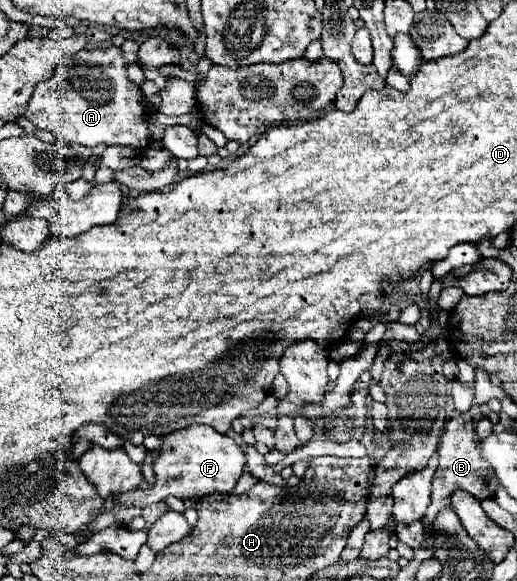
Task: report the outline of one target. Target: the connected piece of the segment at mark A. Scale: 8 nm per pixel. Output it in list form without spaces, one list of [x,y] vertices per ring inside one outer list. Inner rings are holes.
[[[116,46],[96,48],[96,50],[80,50],[70,60],[56,66],[50,80],[36,84],[32,98],[26,106],[24,116],[36,124],[40,130],[48,130],[56,136],[60,144],[80,144],[84,148],[94,148],[98,144],[106,146],[126,146],[134,152],[142,152],[148,148],[152,134],[148,130],[150,112],[144,106],[144,94],[134,82],[126,76],[126,62],[122,58],[122,50]]]

